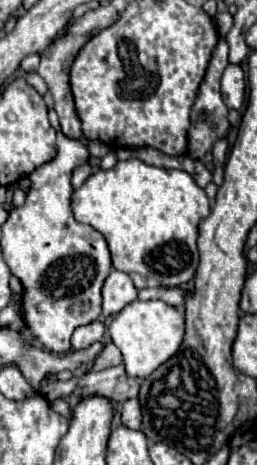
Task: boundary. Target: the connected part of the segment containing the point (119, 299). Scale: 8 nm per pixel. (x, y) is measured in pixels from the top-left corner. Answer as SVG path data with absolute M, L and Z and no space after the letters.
M113 270L103 284L103 316L119 314L127 304L137 300L139 290L125 272Z

